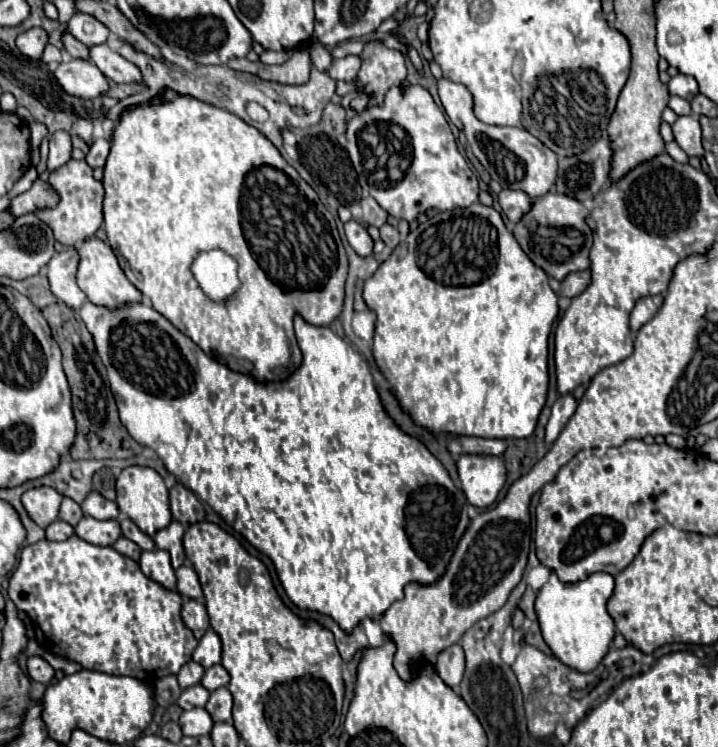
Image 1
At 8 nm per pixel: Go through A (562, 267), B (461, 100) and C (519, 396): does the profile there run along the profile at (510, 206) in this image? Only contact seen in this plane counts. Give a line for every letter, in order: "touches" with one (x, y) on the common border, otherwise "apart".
A: touches (523, 214)
B: touches (520, 190)
C: touches (503, 216)

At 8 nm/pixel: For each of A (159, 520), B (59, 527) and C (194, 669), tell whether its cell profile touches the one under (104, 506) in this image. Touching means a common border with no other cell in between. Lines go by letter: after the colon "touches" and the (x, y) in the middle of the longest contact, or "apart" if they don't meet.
A: touches (118, 508)
B: apart
C: apart

